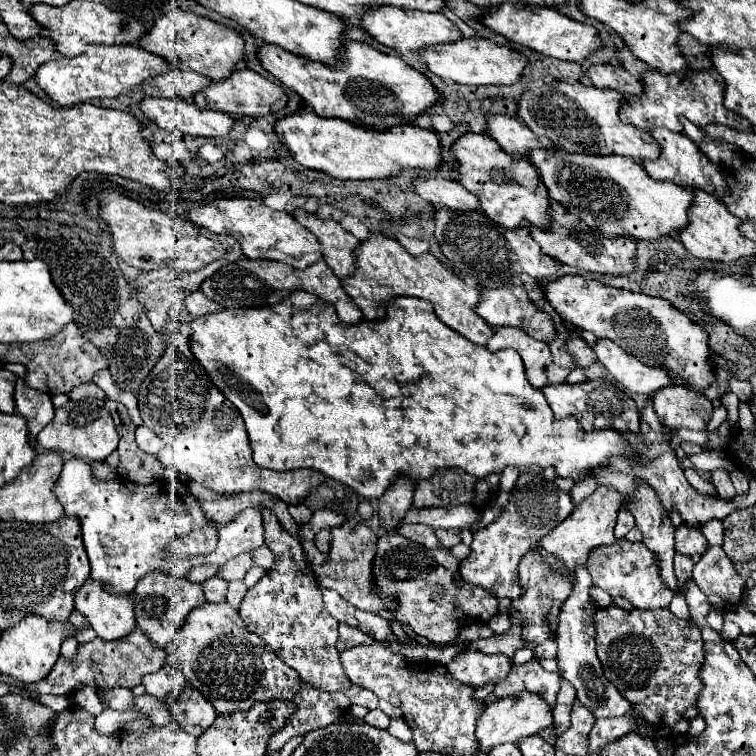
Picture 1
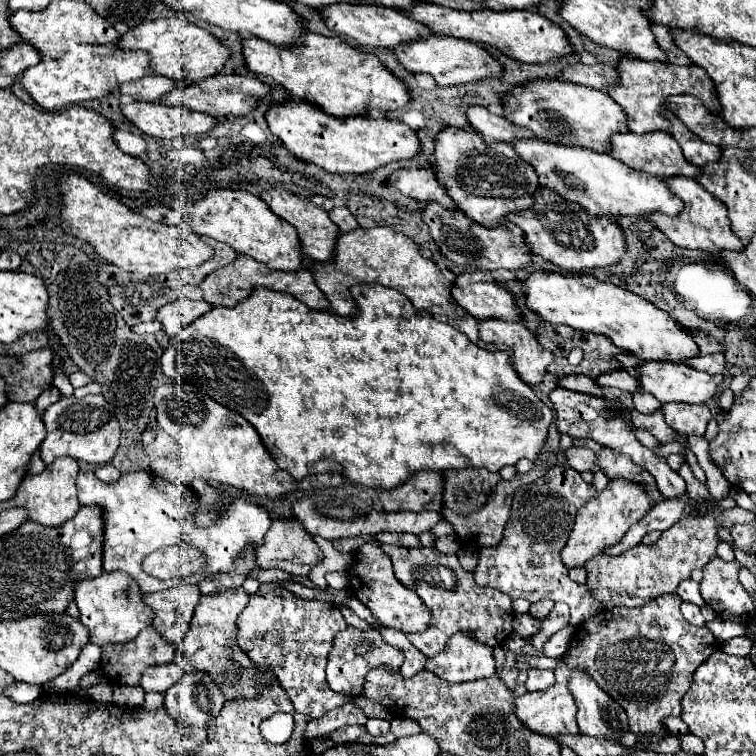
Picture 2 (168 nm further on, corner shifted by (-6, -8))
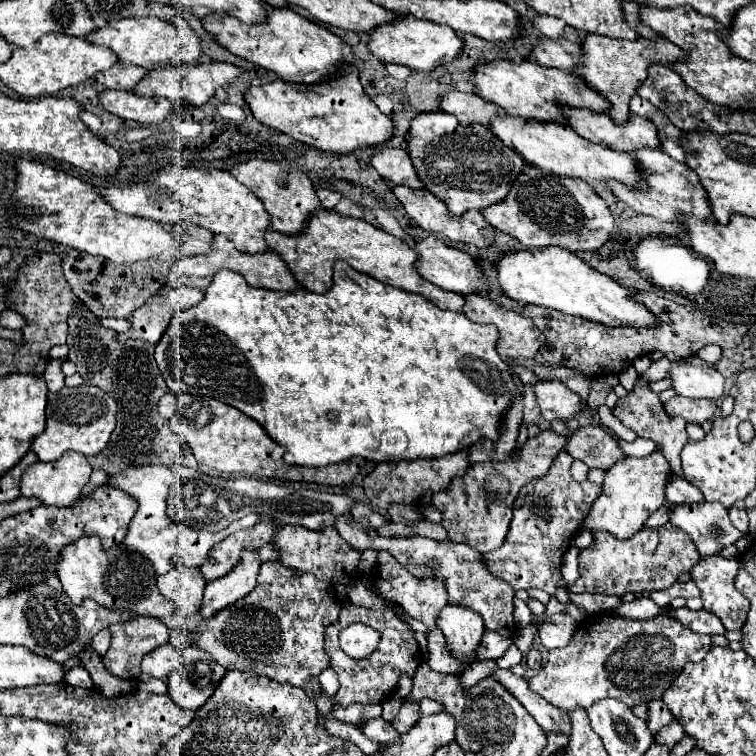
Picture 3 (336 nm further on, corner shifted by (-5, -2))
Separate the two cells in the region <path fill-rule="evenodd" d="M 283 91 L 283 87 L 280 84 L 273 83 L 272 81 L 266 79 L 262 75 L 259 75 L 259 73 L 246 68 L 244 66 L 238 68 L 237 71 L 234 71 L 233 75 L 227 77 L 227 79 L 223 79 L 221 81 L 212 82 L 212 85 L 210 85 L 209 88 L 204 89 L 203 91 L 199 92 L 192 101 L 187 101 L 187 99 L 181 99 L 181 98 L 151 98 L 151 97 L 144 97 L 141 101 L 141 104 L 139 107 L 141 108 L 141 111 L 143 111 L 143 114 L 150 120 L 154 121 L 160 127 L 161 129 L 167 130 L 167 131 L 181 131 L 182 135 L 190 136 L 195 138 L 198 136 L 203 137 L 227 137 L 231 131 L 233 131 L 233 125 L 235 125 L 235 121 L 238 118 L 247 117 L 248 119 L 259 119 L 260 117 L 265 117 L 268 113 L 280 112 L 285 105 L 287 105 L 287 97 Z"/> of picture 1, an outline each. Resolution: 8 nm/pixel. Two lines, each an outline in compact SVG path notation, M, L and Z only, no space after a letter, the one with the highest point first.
M242 66L227 79L212 82L209 88L199 92L194 97L194 103L198 107L222 111L236 119L259 119L273 111L280 112L287 105L287 97L282 91L283 87L280 84L273 83L259 73Z
M144 97L139 105L143 114L150 120L154 121L161 129L167 131L181 131L182 135L190 136L195 138L198 136L203 137L227 137L231 131L233 131L233 125L235 125L236 118L233 118L231 115L225 114L222 111L212 111L209 108L202 108L198 107L194 103L194 100L187 101L187 99L181 98L151 98L151 97Z

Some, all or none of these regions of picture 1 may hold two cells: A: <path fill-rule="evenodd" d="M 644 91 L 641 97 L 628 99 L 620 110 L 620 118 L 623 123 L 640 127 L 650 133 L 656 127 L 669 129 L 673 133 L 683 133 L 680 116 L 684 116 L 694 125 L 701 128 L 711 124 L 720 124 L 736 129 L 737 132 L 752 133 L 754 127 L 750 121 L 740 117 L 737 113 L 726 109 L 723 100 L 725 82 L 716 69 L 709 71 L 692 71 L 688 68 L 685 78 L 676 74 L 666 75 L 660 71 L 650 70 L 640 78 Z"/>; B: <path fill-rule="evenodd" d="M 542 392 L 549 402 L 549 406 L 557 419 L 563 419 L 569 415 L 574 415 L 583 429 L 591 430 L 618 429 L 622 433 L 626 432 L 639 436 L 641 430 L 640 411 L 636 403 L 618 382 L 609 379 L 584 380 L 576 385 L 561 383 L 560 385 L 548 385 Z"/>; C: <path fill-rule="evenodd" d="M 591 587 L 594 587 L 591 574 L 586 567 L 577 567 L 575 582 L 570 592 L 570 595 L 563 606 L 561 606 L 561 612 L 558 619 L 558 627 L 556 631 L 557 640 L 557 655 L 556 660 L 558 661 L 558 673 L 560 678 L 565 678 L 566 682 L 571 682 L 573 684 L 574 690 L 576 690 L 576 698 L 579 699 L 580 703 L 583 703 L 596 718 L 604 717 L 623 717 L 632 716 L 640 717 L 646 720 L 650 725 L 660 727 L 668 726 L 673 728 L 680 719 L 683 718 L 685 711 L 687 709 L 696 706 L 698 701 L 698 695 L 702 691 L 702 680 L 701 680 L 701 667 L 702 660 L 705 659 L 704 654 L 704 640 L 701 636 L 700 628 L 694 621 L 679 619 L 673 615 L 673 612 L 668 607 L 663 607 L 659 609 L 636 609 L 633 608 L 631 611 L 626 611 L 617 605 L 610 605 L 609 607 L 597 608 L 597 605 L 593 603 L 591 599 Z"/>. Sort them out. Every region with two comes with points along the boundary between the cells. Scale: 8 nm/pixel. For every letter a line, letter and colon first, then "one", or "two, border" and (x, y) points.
A: one
B: one
C: two, border (598, 609), (593, 616), (596, 655), (604, 676), (627, 698), (636, 714)

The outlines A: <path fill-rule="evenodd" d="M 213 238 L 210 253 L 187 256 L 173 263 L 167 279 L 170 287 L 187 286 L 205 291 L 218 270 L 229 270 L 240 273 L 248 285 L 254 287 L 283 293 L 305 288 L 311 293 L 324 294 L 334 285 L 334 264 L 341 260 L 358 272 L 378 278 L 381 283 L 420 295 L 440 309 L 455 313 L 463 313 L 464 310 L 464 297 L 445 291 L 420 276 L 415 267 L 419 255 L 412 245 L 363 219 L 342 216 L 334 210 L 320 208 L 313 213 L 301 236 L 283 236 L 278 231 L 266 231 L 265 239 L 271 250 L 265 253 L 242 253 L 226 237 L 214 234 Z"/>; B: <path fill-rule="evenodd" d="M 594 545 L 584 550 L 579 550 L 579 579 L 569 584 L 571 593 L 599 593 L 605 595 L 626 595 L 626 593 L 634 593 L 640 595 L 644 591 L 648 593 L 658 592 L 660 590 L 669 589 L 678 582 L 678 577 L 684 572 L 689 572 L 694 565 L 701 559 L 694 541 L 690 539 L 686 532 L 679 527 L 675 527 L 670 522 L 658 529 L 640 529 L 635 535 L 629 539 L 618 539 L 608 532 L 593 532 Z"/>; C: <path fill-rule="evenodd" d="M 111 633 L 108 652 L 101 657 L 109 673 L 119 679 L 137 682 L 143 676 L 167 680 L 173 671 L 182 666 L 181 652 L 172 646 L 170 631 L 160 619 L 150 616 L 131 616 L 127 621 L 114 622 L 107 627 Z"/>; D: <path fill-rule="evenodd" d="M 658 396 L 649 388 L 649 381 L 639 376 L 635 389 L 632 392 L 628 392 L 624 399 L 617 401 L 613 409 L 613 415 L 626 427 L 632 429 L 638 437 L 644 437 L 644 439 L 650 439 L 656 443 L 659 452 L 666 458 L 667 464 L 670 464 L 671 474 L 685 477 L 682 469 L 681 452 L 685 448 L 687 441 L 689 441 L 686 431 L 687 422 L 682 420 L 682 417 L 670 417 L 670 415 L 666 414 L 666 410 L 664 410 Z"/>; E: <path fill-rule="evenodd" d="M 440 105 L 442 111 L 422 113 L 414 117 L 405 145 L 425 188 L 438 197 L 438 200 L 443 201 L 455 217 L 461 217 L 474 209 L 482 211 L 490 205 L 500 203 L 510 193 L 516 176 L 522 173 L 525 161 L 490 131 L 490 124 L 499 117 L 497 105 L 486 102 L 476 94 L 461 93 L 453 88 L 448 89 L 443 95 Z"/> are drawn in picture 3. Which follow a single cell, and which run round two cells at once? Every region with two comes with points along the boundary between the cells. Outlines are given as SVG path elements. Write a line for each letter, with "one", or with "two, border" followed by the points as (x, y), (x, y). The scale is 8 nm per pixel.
A: two, border (271, 250), (285, 262), (303, 287)
B: one
C: two, border (168, 643), (165, 642), (157, 646), (141, 659), (139, 668), (142, 674)
D: one
E: two, border (442, 111), (450, 112), (464, 126), (469, 127), (479, 123), (488, 127)

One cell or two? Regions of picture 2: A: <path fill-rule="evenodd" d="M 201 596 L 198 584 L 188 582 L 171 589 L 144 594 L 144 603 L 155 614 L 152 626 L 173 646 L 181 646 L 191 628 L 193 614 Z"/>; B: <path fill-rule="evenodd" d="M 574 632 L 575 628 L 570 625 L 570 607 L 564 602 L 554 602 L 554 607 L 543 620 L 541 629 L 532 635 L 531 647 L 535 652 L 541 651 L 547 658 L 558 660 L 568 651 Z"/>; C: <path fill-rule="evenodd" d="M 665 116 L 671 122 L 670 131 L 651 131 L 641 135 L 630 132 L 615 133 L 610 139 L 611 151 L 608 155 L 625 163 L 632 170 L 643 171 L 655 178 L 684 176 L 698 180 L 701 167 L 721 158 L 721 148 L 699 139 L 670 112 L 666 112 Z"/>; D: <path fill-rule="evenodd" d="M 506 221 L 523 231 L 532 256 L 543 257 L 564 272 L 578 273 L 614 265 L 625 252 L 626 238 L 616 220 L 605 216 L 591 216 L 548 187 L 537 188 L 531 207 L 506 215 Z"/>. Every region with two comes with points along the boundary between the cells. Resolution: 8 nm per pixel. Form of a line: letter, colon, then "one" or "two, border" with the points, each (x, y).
A: one
B: two, border (569, 625), (554, 632), (544, 642), (541, 650)
C: two, border (669, 132), (682, 150), (683, 157), (695, 166), (700, 167)
D: one

